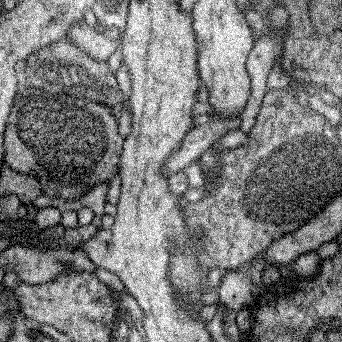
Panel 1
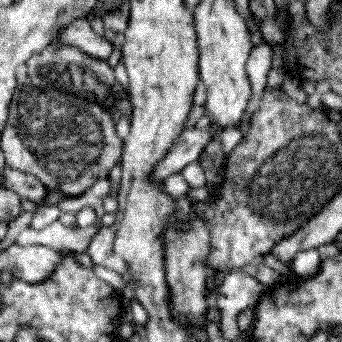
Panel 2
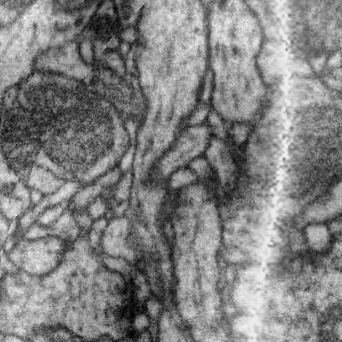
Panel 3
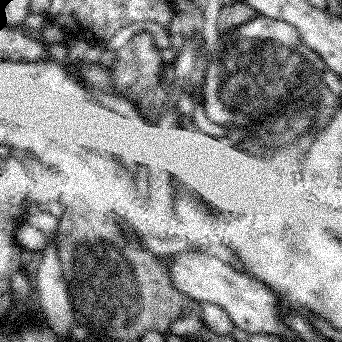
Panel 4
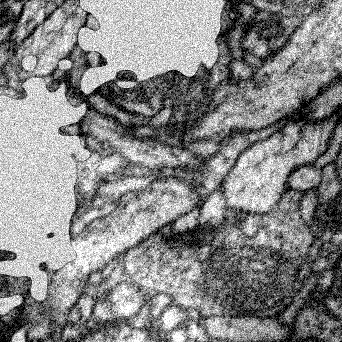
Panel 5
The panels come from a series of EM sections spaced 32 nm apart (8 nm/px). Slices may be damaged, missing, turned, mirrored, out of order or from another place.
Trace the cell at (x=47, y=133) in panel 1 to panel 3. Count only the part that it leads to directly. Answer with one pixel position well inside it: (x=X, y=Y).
(x=70, y=132)

